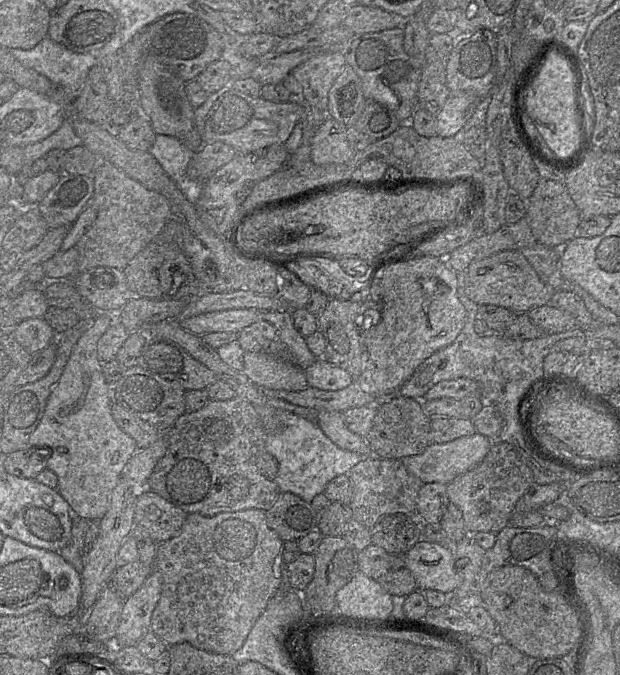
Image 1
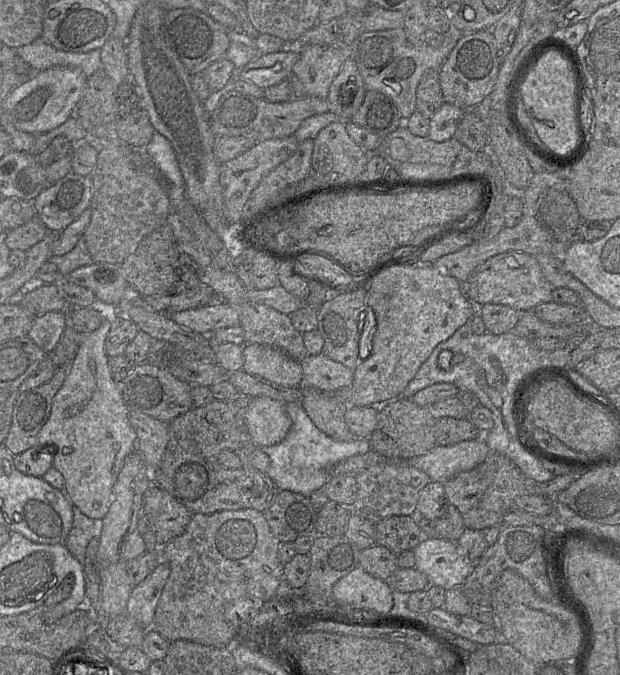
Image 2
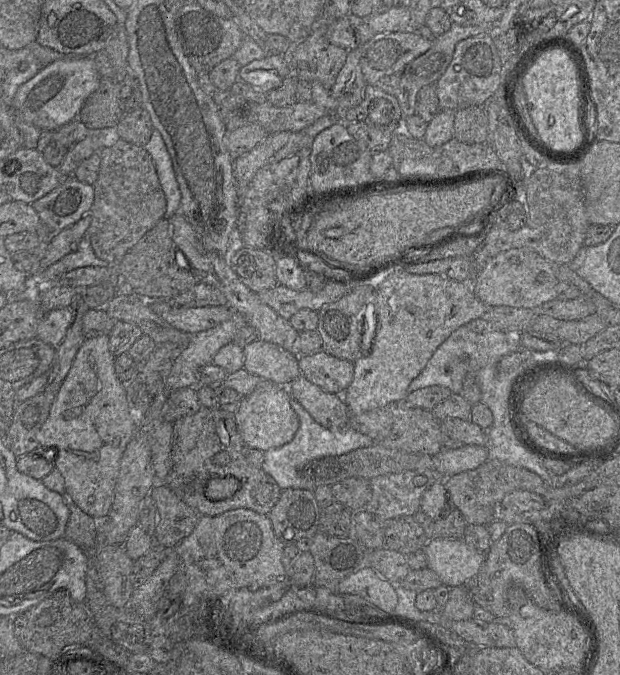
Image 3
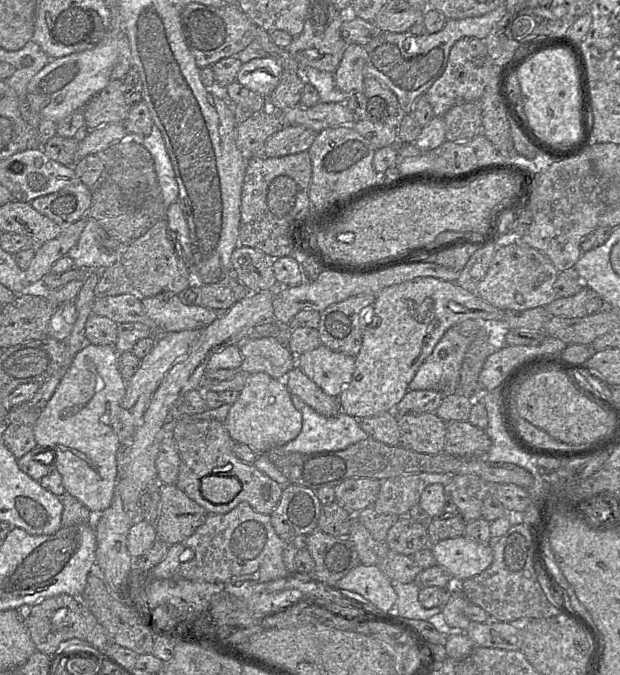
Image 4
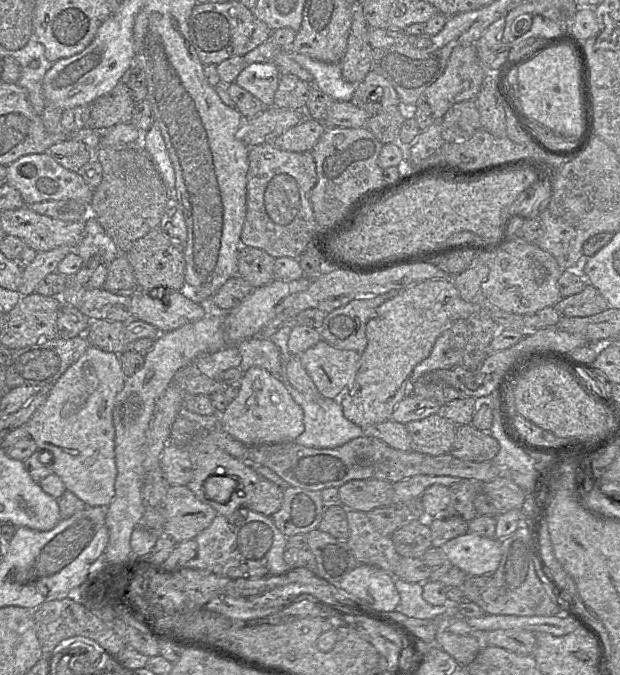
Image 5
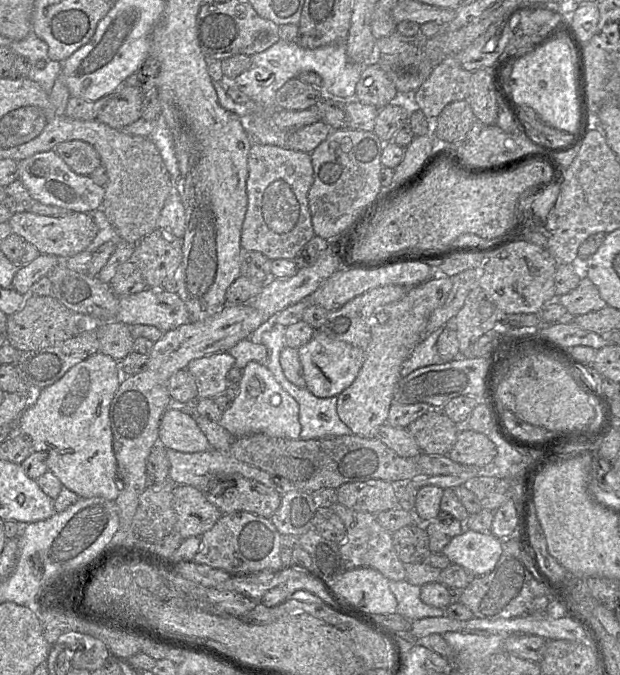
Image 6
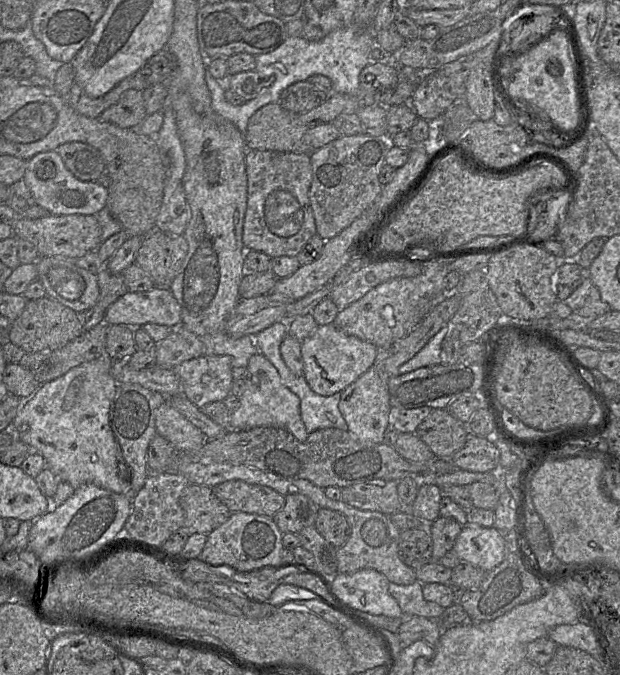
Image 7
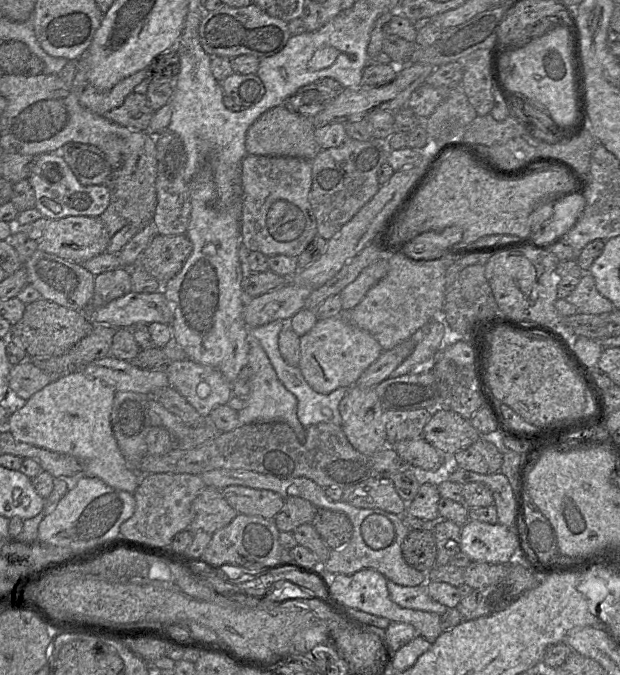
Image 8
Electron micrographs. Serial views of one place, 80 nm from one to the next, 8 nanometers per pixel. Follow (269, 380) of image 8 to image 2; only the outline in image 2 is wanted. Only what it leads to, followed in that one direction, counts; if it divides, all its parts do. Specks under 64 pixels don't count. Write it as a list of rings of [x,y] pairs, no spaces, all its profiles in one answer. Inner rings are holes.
[[[263,396],[249,400],[245,411],[245,425],[256,447],[272,446],[286,437],[292,422],[285,403]]]

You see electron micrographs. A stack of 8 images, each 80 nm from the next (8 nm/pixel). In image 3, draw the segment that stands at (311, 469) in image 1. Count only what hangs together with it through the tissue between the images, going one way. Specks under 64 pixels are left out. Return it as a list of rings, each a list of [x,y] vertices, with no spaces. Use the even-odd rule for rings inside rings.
[[[292,399],[290,404],[299,418],[299,428],[289,443],[263,452],[264,460],[261,465],[261,469],[276,481],[281,490],[289,488],[314,490],[311,480],[302,474],[304,464],[324,456],[340,456],[375,443],[373,439],[355,431],[350,426],[341,430],[329,430],[318,424],[298,401]]]

